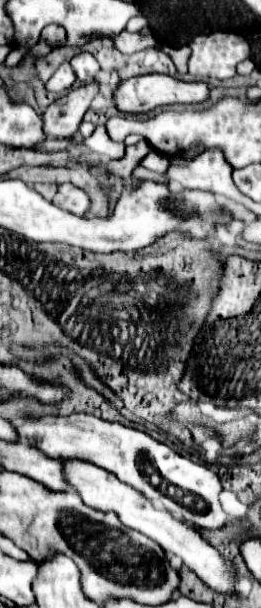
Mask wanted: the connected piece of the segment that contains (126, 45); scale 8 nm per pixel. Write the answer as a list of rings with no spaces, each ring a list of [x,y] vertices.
[[[122,32],[120,36],[114,36],[112,40],[116,42],[116,46],[120,48],[122,54],[132,54],[132,52],[138,52],[138,50],[144,50],[144,48],[156,48],[158,46],[152,32],[148,32],[148,34]]]

